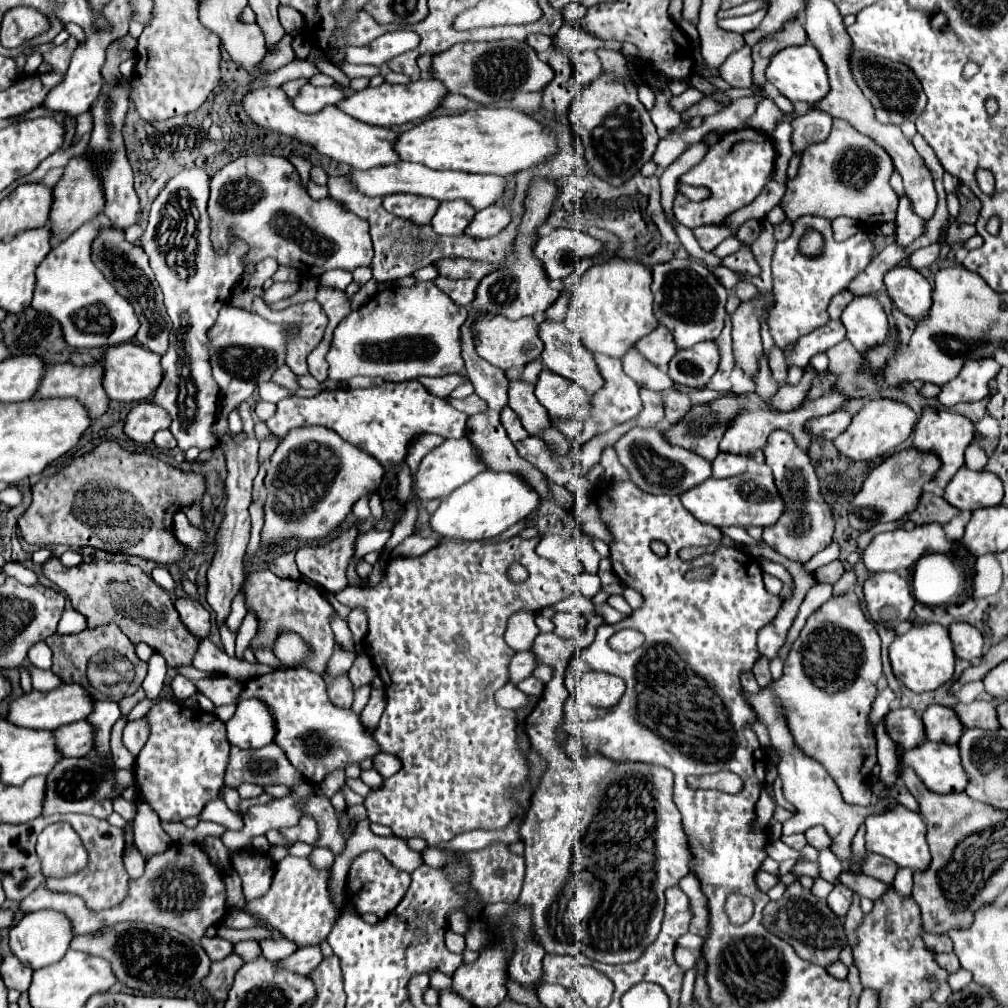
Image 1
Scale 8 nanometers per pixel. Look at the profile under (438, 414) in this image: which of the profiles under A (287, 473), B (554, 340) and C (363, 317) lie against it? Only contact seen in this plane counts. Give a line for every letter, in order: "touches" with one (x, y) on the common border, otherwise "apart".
A: touches (342, 438)
B: apart
C: touches (402, 381)

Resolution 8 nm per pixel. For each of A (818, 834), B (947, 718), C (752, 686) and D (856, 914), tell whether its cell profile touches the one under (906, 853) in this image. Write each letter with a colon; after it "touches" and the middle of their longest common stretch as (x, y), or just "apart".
A: apart
B: apart
C: apart
D: apart

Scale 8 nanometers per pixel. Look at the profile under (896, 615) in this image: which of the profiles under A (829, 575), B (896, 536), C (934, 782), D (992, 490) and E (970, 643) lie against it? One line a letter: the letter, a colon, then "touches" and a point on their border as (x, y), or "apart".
A: apart
B: touches (887, 571)
C: apart
D: apart
E: apart

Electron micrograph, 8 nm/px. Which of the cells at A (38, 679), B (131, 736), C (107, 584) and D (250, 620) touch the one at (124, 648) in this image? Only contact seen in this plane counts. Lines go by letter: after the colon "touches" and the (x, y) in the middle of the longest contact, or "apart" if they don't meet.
A: touches (57, 676)
B: apart
C: touches (119, 629)
D: apart

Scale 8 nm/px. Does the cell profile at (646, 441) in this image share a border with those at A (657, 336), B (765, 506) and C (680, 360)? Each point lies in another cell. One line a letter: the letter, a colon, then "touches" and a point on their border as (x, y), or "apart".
A: apart
B: touches (695, 486)
C: apart

